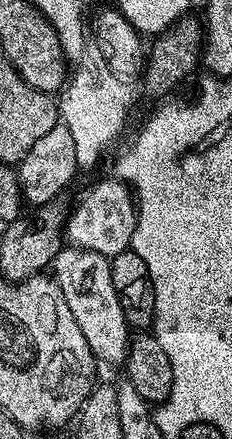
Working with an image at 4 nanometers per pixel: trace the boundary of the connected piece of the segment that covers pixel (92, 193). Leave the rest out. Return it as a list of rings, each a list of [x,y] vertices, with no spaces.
[[[118,178],[104,180],[90,189],[77,204],[73,212],[67,215],[64,234],[75,247],[95,251],[109,258],[129,249],[132,232],[135,231],[137,205],[133,199],[131,187]]]

